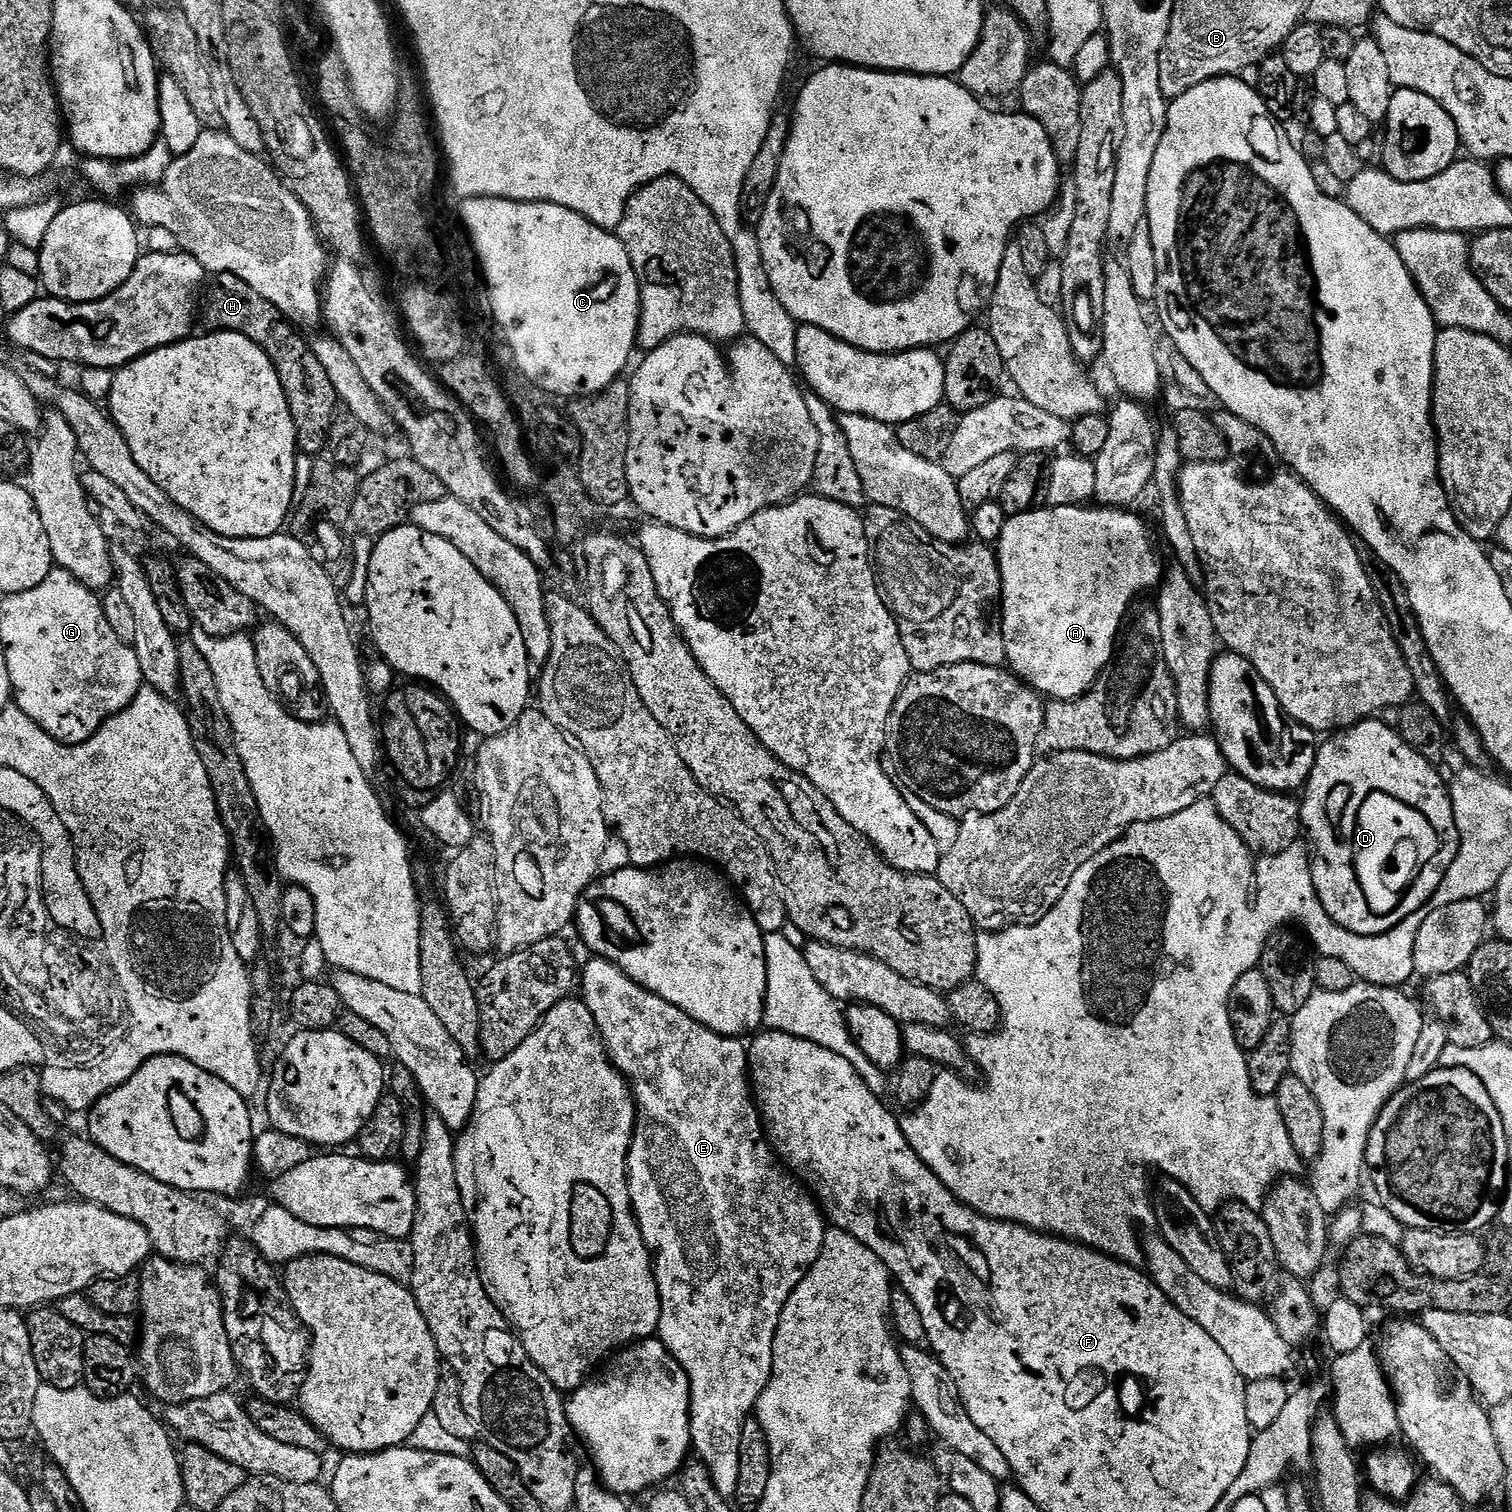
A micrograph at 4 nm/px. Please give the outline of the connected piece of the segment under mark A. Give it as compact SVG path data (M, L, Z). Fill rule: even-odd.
M1037 506L1031 512L1009 516L998 541L1006 664L1044 698L1079 700L1085 696L1116 651L1120 623L1132 599L1143 588L1155 589L1162 580L1160 560L1143 518L1115 506L1092 507Z

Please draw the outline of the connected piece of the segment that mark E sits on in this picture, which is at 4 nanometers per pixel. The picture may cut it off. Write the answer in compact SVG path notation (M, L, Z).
M592 958L588 965L583 965L582 975L578 980L579 987L584 987L582 999L584 1005L596 1023L596 1031L608 1049L608 1059L631 1081L630 1087L638 1109L636 1134L628 1151L628 1194L632 1199L632 1210L640 1227L642 1238L648 1251L654 1257L656 1285L660 1295L660 1326L658 1338L668 1347L670 1354L684 1368L690 1382L692 1395L692 1446L695 1455L700 1455L699 1463L707 1468L712 1476L712 1485L725 1498L735 1497L738 1486L738 1466L740 1465L740 1443L742 1426L753 1415L758 1398L766 1390L772 1377L774 1366L774 1338L778 1322L790 1294L806 1278L806 1274L820 1257L824 1245L826 1220L822 1209L810 1195L809 1189L797 1177L788 1171L778 1159L760 1118L760 1109L752 1094L748 1050L745 1041L740 1038L723 1036L690 1018L678 1006L658 998L641 984L635 984L621 968L609 960Z

